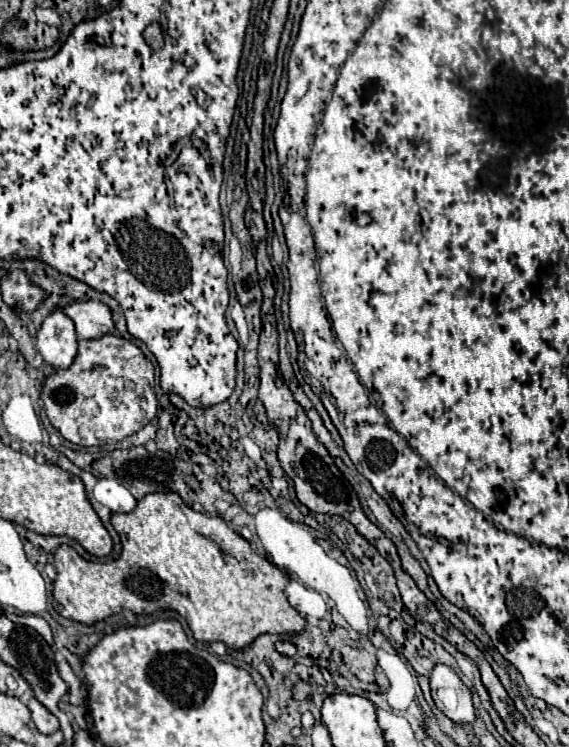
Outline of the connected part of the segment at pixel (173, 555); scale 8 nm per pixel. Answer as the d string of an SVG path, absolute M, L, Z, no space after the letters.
M150 493L146 495L144 499L138 501L136 509L132 513L114 513L112 515L112 525L118 527L118 535L120 535L120 541L122 541L122 555L112 561L112 563L90 563L86 559L82 559L80 555L74 555L74 553L66 553L66 545L60 545L58 551L54 553L54 567L58 571L58 577L54 581L54 601L58 605L62 605L62 609L58 609L58 613L66 619L72 619L72 621L78 621L78 623L84 623L84 625L94 625L98 621L104 621L106 617L110 615L116 615L116 613L122 613L124 609L130 609L134 613L154 613L154 611L176 611L180 617L186 619L192 635L196 641L202 641L202 643L214 643L214 641L222 641L226 643L230 649L244 649L248 645L252 645L252 641L264 633L282 633L282 635L296 635L304 629L306 625L306 619L288 603L286 599L286 585L288 585L288 575L278 569L276 565L272 565L266 557L260 557L252 547L250 543L240 537L234 529L230 529L226 525L226 521L222 517L212 517L208 513L200 513L200 511L194 511L190 505L186 505L182 501L182 497L178 493Z

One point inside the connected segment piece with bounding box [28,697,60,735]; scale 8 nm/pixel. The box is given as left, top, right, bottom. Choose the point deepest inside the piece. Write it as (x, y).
(45, 722)

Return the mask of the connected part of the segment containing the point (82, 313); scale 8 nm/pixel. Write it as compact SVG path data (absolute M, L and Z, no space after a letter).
M74 301L62 311L74 321L78 339L98 339L116 333L112 313L104 303L98 301Z

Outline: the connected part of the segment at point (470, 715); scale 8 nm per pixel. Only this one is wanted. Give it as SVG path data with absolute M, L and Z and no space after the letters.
M436 665L432 669L430 687L434 703L446 717L454 723L474 723L476 709L472 705L472 693L450 667Z

